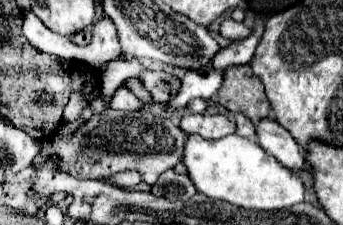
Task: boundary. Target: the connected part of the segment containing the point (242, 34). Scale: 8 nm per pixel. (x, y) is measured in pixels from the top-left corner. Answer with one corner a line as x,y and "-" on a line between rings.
232,18
224,20
220,26
220,34
232,42
240,42
244,38
248,38
252,34
252,30
248,26
244,26
242,22
234,22

